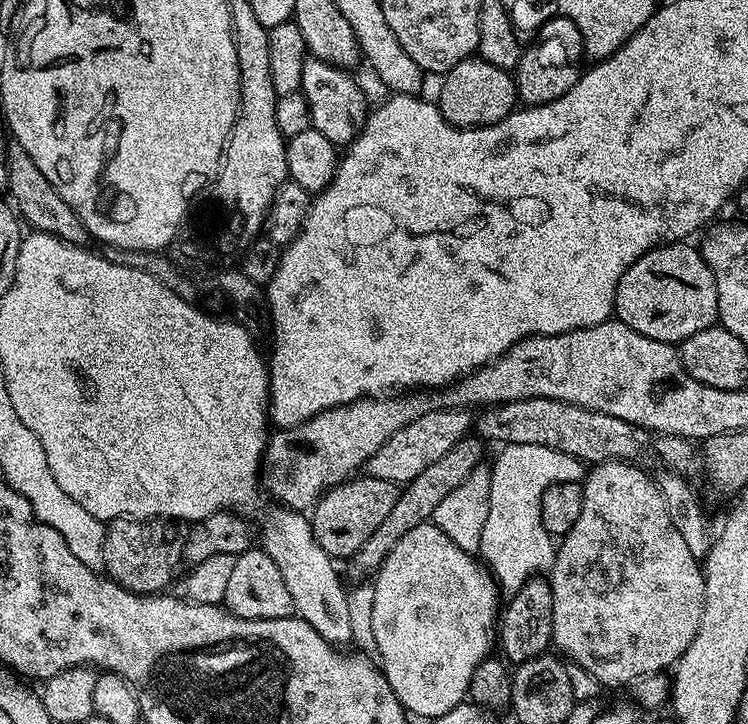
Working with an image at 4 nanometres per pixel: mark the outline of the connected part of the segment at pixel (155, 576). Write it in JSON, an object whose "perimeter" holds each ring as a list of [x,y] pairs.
{"perimeter":[[[113,520],[104,533],[104,567],[109,580],[115,580],[130,592],[160,594],[176,576],[180,564],[185,563],[184,538],[179,523],[155,520]]]}

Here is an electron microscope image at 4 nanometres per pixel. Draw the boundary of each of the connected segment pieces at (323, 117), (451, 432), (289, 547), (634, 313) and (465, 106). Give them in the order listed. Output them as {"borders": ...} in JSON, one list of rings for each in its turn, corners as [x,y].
{"borders":[[[[315,58],[306,59],[302,66],[299,92],[306,98],[312,128],[318,130],[322,138],[330,138],[330,142],[337,146],[351,144],[352,139],[362,130],[370,111],[370,104],[364,101],[364,92],[356,85],[352,75],[351,71]]],[[[450,408],[438,412],[427,412],[414,422],[410,422],[402,430],[398,430],[388,441],[374,453],[367,462],[367,475],[374,478],[386,478],[398,486],[409,484],[418,474],[426,470],[433,462],[438,462],[446,450],[450,450],[457,442],[469,435],[474,424],[471,411],[462,408]]],[[[285,507],[276,511],[280,512],[272,512],[265,518],[260,532],[258,528],[258,544],[266,554],[270,554],[270,558],[274,558],[274,566],[278,566],[282,573],[286,590],[290,590],[295,615],[314,626],[314,630],[318,630],[318,634],[322,634],[328,644],[351,645],[348,592],[332,565],[335,564],[333,557],[328,556],[322,546],[318,546],[312,521],[304,512],[293,512]]],[[[688,242],[662,244],[635,260],[616,287],[615,319],[630,330],[673,346],[713,327],[718,320],[718,290],[699,247]]],[[[469,54],[450,71],[443,73],[441,80],[444,81],[440,84],[438,107],[444,115],[444,121],[455,128],[471,128],[481,124],[502,122],[502,118],[517,111],[515,75],[498,66],[490,66],[490,62],[481,60],[479,55]]]]}

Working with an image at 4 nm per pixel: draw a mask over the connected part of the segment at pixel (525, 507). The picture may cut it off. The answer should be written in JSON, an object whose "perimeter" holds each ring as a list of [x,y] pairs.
{"perimeter":[[[505,444],[499,451],[496,461],[491,461],[490,464],[492,469],[490,502],[488,503],[490,514],[486,514],[486,526],[482,526],[478,556],[496,577],[497,585],[505,593],[511,594],[517,592],[533,576],[547,573],[552,567],[553,560],[556,559],[557,545],[553,537],[549,536],[546,526],[542,526],[542,494],[546,494],[551,484],[583,481],[586,475],[586,465],[584,461],[562,450],[554,450],[550,446]]]}

